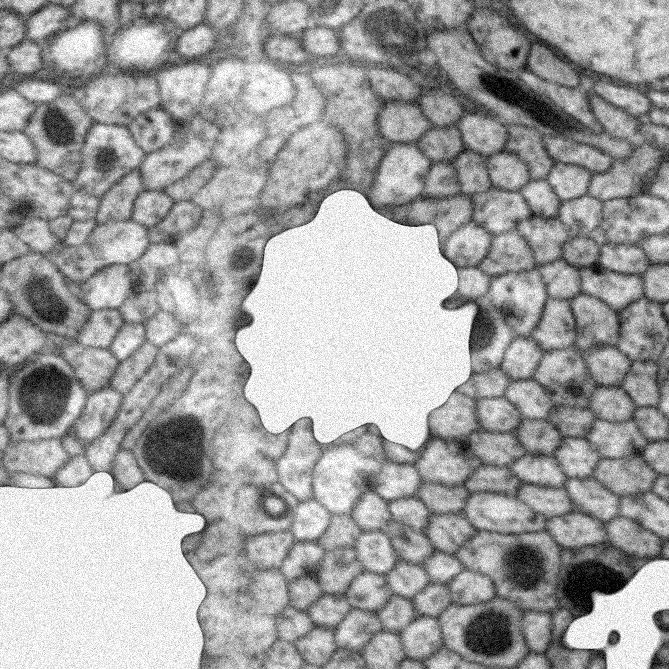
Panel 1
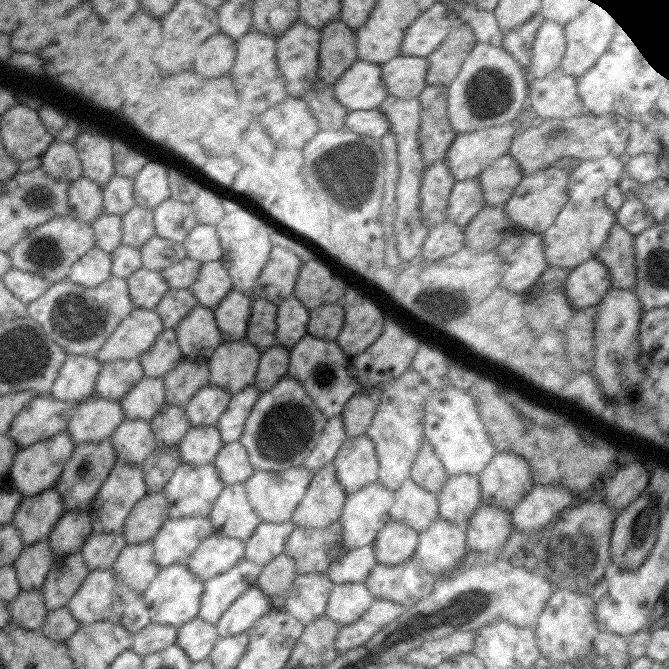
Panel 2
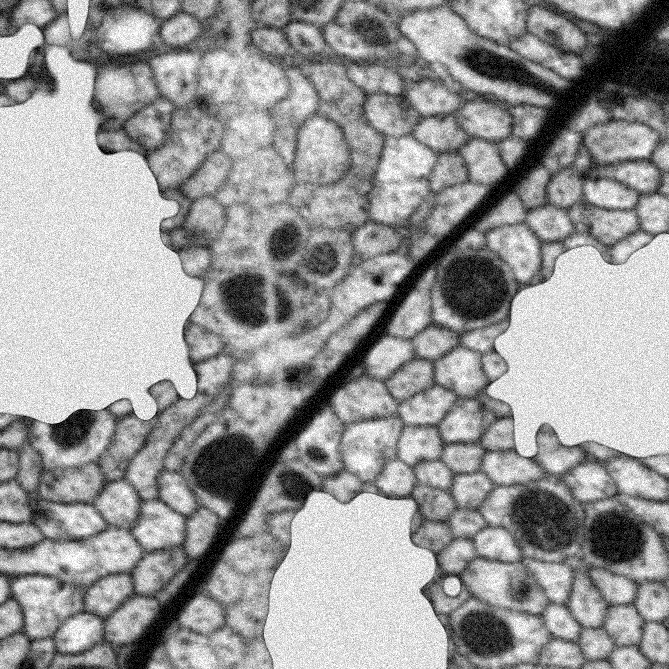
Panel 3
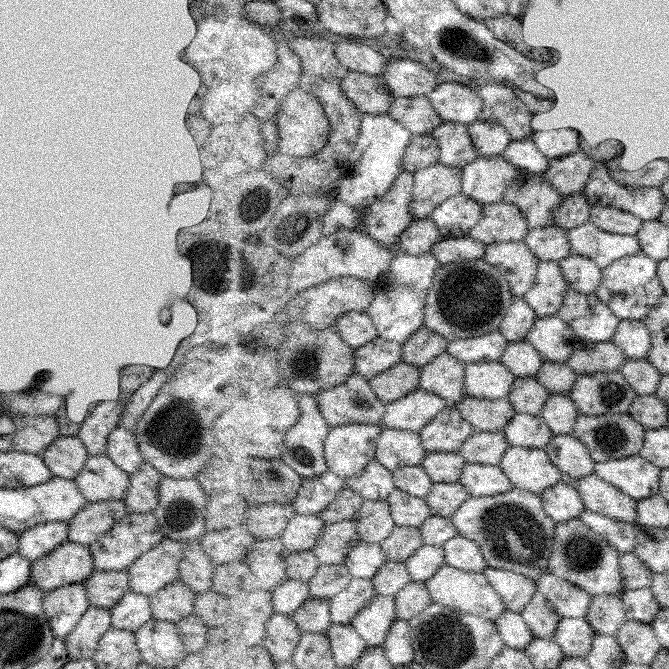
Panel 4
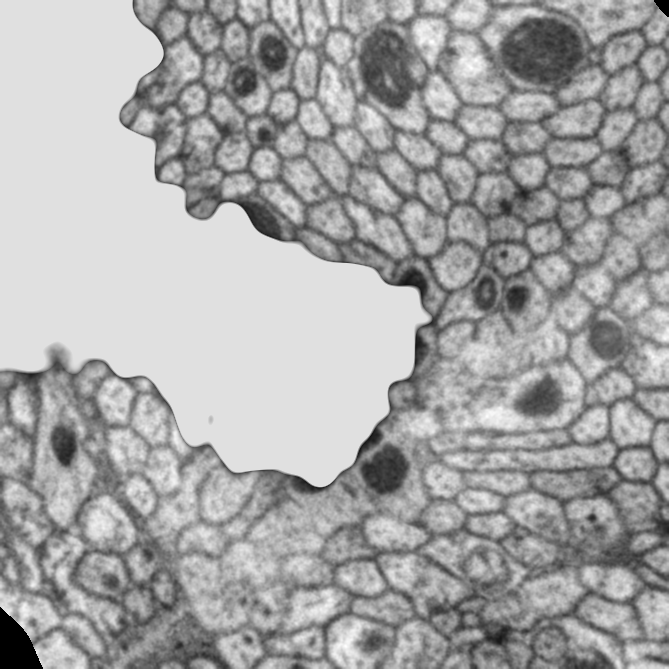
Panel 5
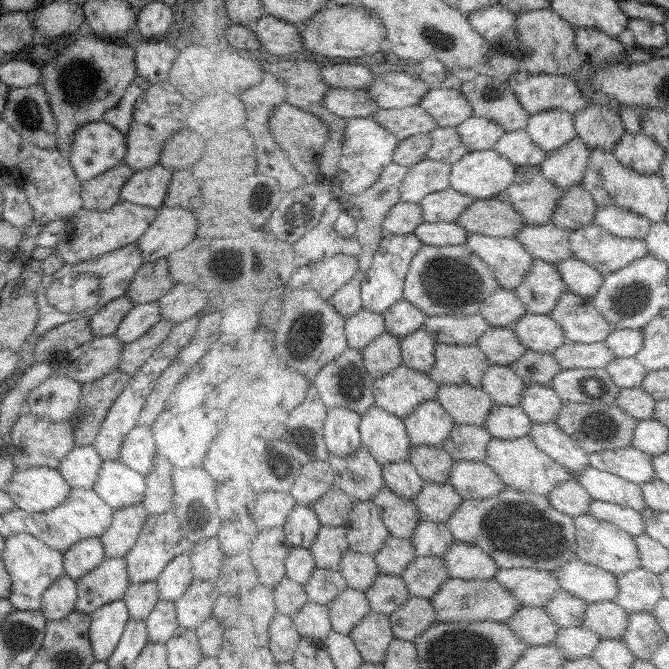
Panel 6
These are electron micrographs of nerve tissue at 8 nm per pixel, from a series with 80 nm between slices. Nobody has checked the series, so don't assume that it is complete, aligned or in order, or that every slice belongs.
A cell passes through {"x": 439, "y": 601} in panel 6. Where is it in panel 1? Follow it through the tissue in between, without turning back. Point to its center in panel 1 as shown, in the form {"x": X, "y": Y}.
{"x": 489, "y": 633}

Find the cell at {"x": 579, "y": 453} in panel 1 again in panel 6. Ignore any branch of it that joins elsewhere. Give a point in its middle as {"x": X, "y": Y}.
{"x": 541, "y": 403}

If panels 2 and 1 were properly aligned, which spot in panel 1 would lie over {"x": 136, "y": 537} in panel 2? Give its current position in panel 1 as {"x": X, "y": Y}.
{"x": 624, "y": 401}

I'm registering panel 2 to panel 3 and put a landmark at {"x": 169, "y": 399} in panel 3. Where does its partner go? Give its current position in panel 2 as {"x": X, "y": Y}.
{"x": 428, "y": 187}

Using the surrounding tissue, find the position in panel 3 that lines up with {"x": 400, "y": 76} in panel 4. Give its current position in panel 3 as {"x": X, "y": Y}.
{"x": 417, "y": 93}

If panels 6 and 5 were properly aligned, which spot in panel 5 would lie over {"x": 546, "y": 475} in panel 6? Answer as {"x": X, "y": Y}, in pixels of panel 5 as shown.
{"x": 332, "y": 73}

